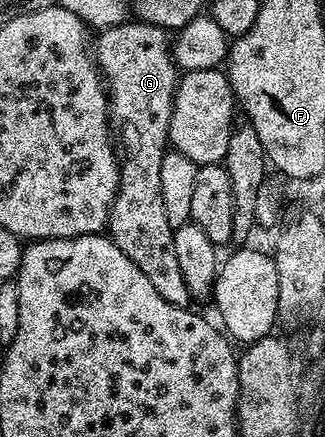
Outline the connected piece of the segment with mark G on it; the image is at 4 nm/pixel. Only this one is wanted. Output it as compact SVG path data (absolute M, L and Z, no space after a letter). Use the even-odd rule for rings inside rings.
M141 21L118 23L115 27L105 28L99 35L102 36L99 37L98 44L93 44L92 51L96 56L96 66L104 76L104 86L108 92L108 110L113 122L116 124L117 138L119 135L123 143L123 147L120 147L120 166L118 169L120 181L118 182L118 192L114 198L114 204L110 210L108 237L117 245L120 253L124 253L124 257L128 257L128 261L132 261L132 265L136 265L136 269L140 269L140 273L144 273L144 277L148 277L148 281L152 281L152 286L156 289L156 293L160 293L160 297L164 297L164 301L172 301L172 305L176 305L177 307L190 307L192 300L188 293L188 287L184 285L184 273L180 273L180 264L178 264L176 258L175 228L172 225L168 225L168 212L164 209L164 193L160 193L160 161L164 161L170 142L170 122L172 121L172 113L174 112L174 91L178 88L180 78L180 71L174 62L172 54L171 36L165 27L157 27L151 23Z

